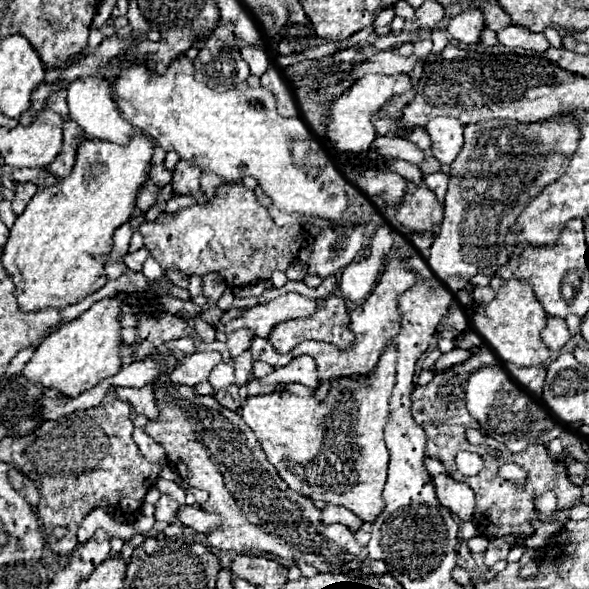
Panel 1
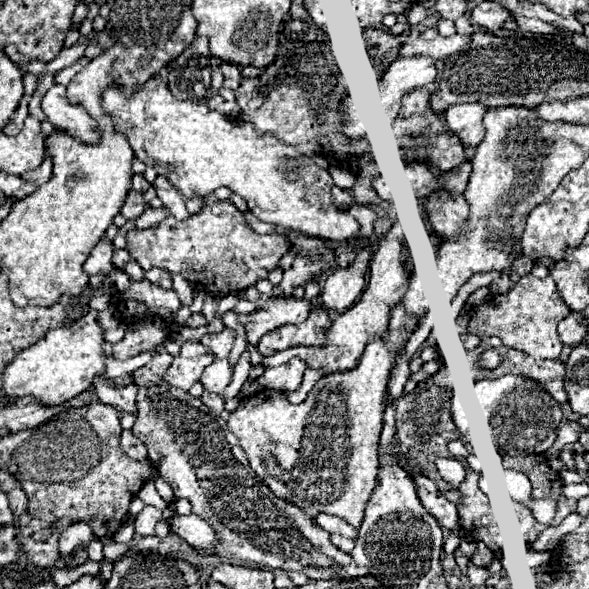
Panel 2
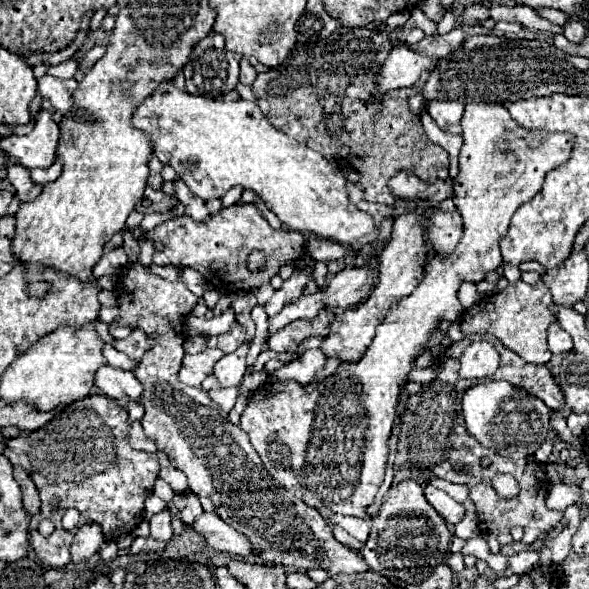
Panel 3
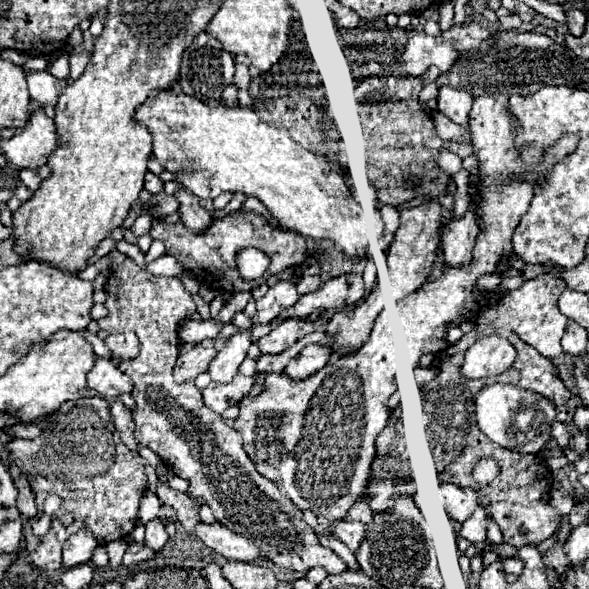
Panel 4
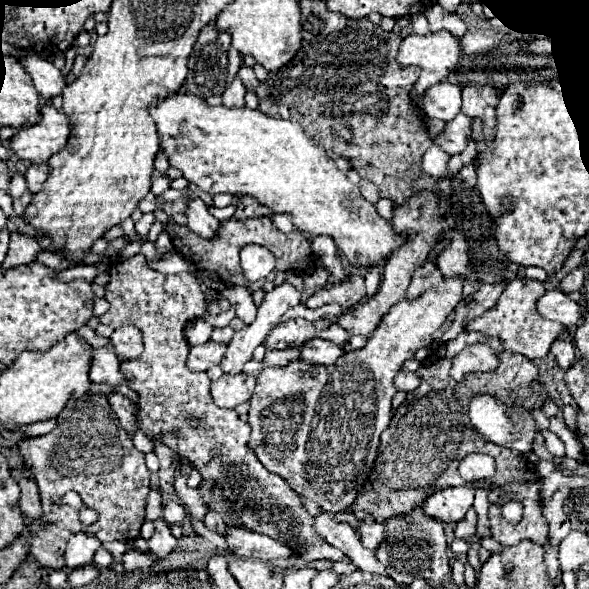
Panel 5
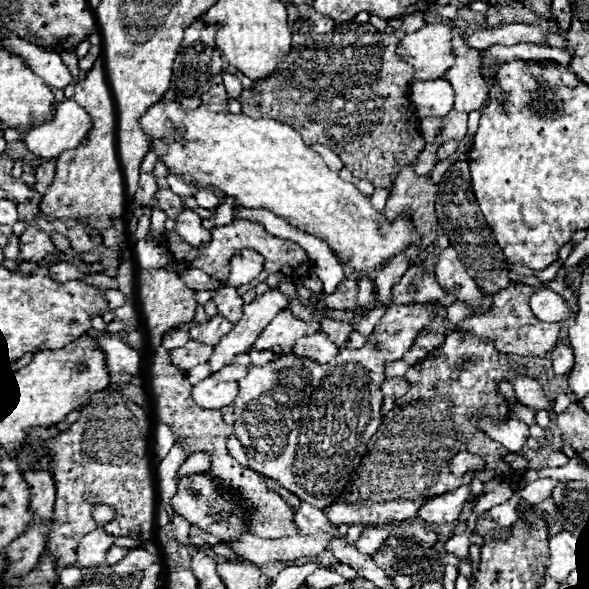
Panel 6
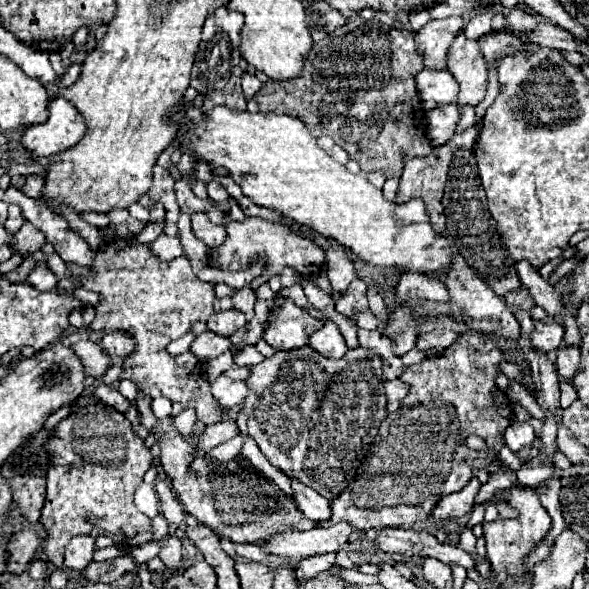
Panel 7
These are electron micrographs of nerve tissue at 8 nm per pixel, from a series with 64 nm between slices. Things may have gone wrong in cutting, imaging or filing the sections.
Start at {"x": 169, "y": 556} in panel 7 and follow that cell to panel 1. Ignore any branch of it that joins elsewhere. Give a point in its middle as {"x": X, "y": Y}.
{"x": 166, "y": 509}

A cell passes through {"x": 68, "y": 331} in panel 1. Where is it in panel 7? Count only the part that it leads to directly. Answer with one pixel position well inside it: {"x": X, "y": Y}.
{"x": 20, "y": 405}

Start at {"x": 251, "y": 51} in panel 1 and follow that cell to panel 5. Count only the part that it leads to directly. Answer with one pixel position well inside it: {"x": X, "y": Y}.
{"x": 246, "y": 73}

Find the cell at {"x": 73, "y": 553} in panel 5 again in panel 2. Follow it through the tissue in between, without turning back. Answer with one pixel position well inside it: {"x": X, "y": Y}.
{"x": 77, "y": 534}

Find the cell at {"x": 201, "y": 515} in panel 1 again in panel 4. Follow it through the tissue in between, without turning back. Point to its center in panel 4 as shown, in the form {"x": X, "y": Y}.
{"x": 219, "y": 539}

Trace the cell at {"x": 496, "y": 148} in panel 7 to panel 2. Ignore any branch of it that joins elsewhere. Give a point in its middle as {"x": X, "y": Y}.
{"x": 562, "y": 221}

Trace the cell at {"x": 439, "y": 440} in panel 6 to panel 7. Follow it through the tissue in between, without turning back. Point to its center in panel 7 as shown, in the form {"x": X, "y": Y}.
{"x": 417, "y": 459}

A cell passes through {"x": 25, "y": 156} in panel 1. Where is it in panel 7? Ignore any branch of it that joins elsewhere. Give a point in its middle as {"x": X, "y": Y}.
{"x": 65, "y": 127}

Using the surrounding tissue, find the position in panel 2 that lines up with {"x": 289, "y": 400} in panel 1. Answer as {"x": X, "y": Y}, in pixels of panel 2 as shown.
{"x": 274, "y": 407}

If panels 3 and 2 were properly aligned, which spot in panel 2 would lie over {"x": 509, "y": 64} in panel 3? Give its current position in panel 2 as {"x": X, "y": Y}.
{"x": 527, "y": 60}

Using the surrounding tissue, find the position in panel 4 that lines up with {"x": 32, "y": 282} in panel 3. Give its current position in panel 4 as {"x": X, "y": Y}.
{"x": 28, "y": 283}

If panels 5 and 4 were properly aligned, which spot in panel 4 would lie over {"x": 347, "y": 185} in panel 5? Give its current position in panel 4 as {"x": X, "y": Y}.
{"x": 343, "y": 186}

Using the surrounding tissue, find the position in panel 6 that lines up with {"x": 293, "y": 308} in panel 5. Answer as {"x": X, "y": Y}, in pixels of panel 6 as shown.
{"x": 283, "y": 310}

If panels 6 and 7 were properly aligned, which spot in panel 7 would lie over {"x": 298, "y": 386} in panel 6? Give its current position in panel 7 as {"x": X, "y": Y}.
{"x": 308, "y": 384}

